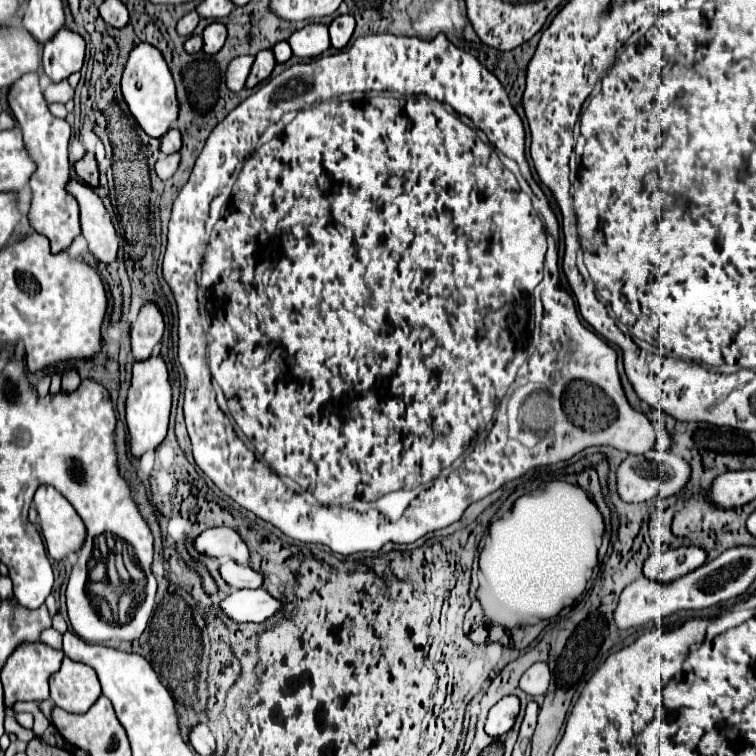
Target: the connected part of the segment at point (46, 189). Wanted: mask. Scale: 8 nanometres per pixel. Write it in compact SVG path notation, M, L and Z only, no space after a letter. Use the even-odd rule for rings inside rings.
M27 73L19 81L15 81L9 89L7 99L11 105L13 117L17 119L19 127L21 127L27 153L33 159L33 163L37 165L37 169L29 181L31 209L27 213L27 219L29 219L33 231L45 235L51 241L51 251L61 253L81 233L77 201L73 201L73 197L69 197L69 193L65 193L65 181L69 181L67 143L69 143L71 127L67 121L57 119L49 113L47 101L43 99L43 93L39 89L39 77L35 73Z

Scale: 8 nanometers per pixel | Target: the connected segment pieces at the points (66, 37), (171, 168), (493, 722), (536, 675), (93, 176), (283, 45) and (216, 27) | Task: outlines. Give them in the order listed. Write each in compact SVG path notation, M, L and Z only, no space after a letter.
M61 29L53 41L45 43L43 51L43 71L51 81L67 79L71 73L77 73L83 65L85 57L85 41L81 35Z
M171 153L171 155L165 155L165 157L159 157L153 171L157 173L157 177L161 181L167 181L175 171L177 171L177 165L179 165L179 153Z
M515 695L503 697L489 709L485 721L485 733L489 733L489 737L501 737L513 727L517 713L519 713L519 699Z
M543 663L531 665L531 667L523 673L523 677L521 677L521 681L519 681L519 687L521 687L521 691L525 691L525 693L531 695L531 697L543 695L545 689L549 687L549 667L545 667Z
M85 153L85 157L75 161L73 167L75 167L75 173L79 175L81 181L85 181L91 187L97 187L97 183L99 183L99 171L97 171L97 161L95 161L93 153Z
M281 41L281 43L277 43L277 45L273 47L273 55L275 55L275 61L277 61L277 63L285 63L293 53L291 53L289 43L287 43L287 41Z
M215 21L215 23L207 25L203 31L203 51L207 55L215 55L223 47L225 37L227 37L227 29L223 23Z

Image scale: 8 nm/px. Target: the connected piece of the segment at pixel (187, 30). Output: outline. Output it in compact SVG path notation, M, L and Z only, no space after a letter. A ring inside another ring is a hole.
M191 11L177 21L177 33L183 37L189 37L193 33L193 29L197 27L197 23L199 23L199 17L197 17L197 13Z

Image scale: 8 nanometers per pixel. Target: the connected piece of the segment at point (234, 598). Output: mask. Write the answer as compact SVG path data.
M241 589L227 595L219 609L233 623L263 623L281 609L281 603L265 589Z

